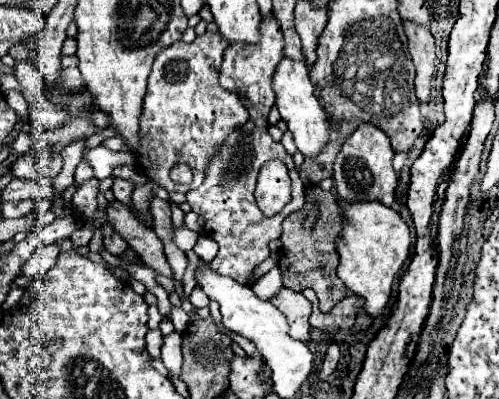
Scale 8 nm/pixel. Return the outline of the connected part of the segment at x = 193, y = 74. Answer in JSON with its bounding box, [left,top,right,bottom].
[138,32,248,194]

